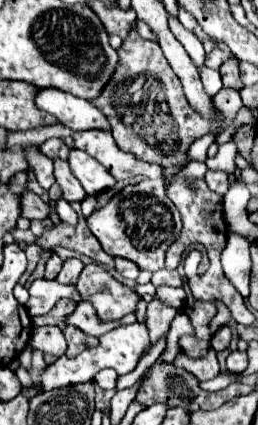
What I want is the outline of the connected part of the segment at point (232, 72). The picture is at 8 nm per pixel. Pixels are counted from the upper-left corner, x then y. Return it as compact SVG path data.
M228 58L222 66L220 66L220 74L222 74L222 82L224 86L230 86L230 88L242 88L242 82L240 82L240 60L238 58Z

